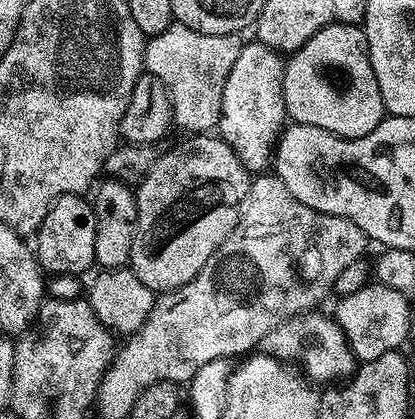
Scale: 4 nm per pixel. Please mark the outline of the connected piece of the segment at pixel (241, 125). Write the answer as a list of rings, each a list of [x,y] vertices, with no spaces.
[[[260,42],[246,43],[242,49],[244,56],[263,56],[263,80],[251,80],[241,86],[235,86],[237,74],[255,74],[257,70],[245,70],[245,64],[239,64],[235,74],[227,76],[223,86],[223,102],[221,103],[221,117],[217,123],[221,139],[235,150],[239,162],[251,174],[261,174],[265,168],[274,163],[277,142],[281,139],[283,129],[287,124],[285,115],[285,99],[283,98],[283,78],[285,76],[285,60],[282,53]]]

